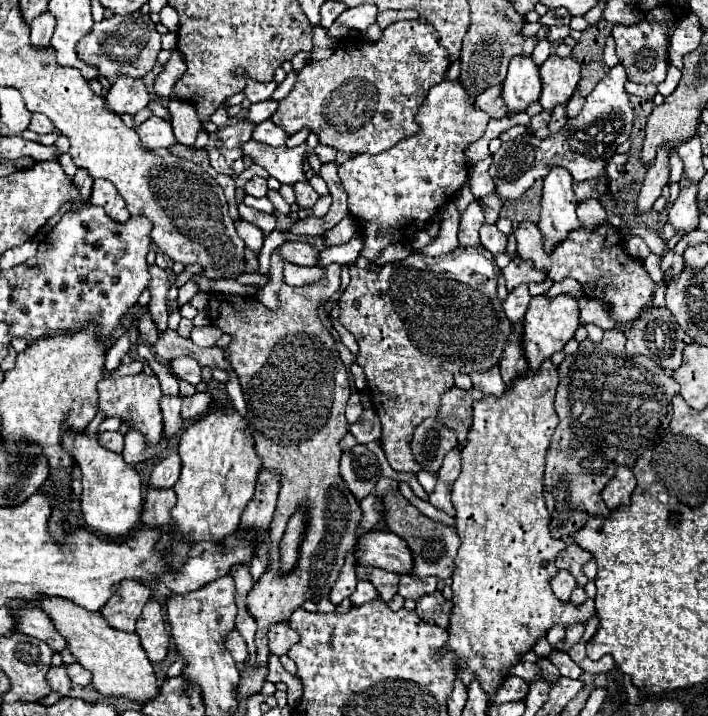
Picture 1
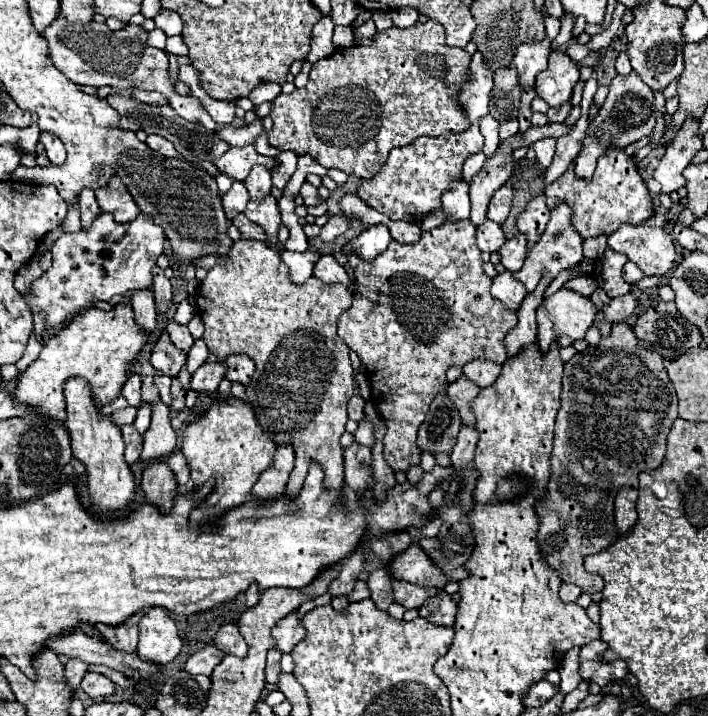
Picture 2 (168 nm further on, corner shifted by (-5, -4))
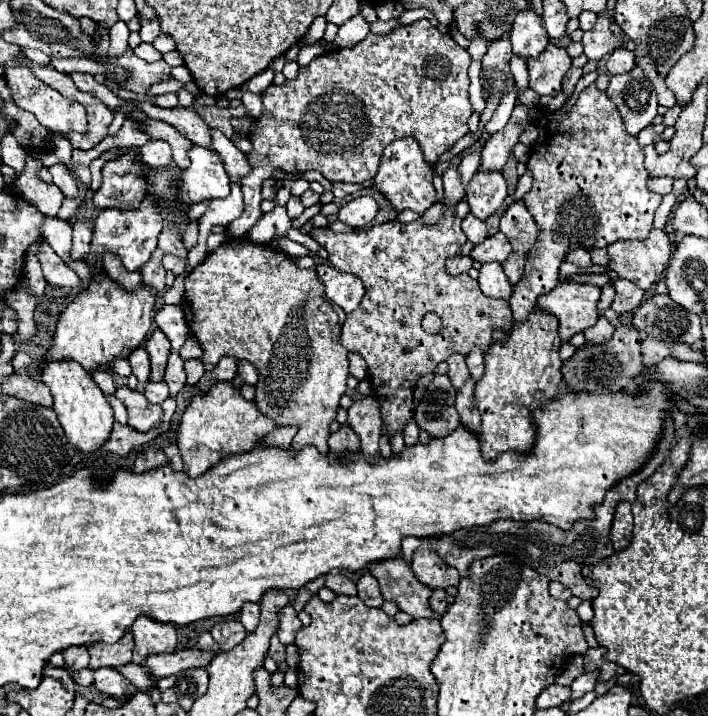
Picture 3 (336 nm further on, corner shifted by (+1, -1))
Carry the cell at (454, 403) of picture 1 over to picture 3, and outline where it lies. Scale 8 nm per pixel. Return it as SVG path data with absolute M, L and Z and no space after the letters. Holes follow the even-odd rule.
M452 355L448 359L448 377L450 377L456 391L460 391L462 385L468 381L470 373L468 373L468 367L464 363L464 355Z

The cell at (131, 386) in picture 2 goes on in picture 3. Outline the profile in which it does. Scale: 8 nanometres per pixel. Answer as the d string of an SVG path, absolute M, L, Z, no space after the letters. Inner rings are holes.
M118 387L116 397L126 405L128 409L128 425L132 425L138 431L156 429L162 425L164 411L160 405L148 403L148 399L140 391L132 391L128 387Z

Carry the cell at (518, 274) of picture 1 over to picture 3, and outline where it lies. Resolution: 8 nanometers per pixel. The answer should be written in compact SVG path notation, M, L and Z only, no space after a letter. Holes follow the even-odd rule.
M580 247L580 249L576 249L576 251L570 251L570 253L564 257L564 261L576 263L578 267L590 267L590 265L592 265L590 253L588 253L584 247Z

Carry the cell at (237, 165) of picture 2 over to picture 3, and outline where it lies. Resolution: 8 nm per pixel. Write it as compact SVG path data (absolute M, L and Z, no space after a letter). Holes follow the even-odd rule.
M194 145L188 151L190 167L180 175L180 189L184 205L198 203L202 199L218 199L230 193L230 179L218 153L212 149Z

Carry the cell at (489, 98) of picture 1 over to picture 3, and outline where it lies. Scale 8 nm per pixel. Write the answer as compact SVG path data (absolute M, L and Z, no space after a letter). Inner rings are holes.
M508 37L494 41L488 45L488 53L482 59L482 87L488 91L486 111L480 117L480 129L486 127L490 117L494 115L500 99L514 89L514 79L510 73L512 45Z

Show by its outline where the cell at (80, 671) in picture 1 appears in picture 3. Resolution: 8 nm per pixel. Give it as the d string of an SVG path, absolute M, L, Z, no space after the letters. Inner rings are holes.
M110 667L94 671L94 687L110 697L126 697L136 693L136 687L128 685L128 681Z

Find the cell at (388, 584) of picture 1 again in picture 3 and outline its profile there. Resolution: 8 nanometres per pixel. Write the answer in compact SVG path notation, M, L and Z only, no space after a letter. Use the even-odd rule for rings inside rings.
M364 573L360 579L358 579L358 597L368 605L368 607L382 607L384 599L382 599L382 593L378 589L378 581L370 575L370 573Z

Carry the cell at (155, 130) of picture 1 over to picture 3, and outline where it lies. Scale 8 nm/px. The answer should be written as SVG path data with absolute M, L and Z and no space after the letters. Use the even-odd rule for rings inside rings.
M148 141L140 147L140 157L152 167L166 167L172 163L172 151L166 141Z

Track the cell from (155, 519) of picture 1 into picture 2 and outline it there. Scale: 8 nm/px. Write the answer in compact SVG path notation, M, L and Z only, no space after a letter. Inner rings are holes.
M152 462L146 466L142 472L142 490L146 494L146 500L150 504L156 504L164 512L170 510L172 500L174 500L174 490L176 490L176 480L174 474L170 472L166 462Z

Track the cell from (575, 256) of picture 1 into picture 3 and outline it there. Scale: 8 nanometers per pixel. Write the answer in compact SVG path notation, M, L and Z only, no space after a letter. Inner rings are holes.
M496 233L496 235L488 237L484 243L474 245L470 257L480 263L490 263L490 261L504 263L510 253L512 253L512 245L510 245L508 237L504 237L504 233Z

